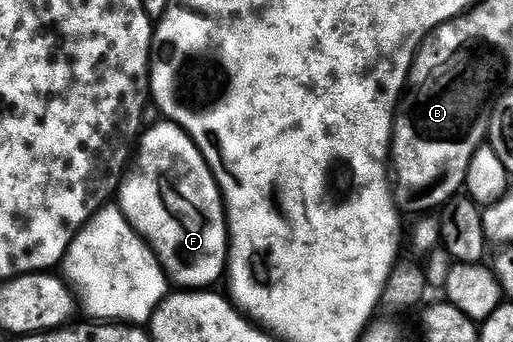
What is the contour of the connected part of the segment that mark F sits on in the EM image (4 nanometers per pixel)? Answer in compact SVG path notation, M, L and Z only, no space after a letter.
M161 122L143 131L132 156L132 167L125 173L116 193L117 203L138 235L158 255L167 277L182 290L206 290L228 272L230 225L226 221L226 201L216 178L194 145L194 140L179 124Z

